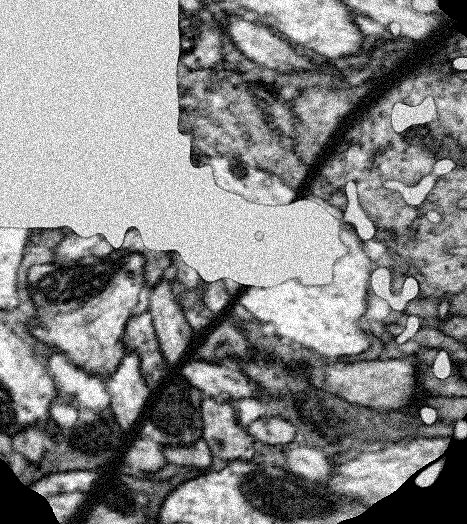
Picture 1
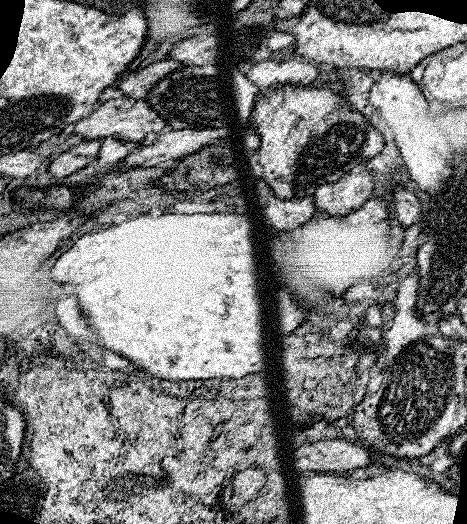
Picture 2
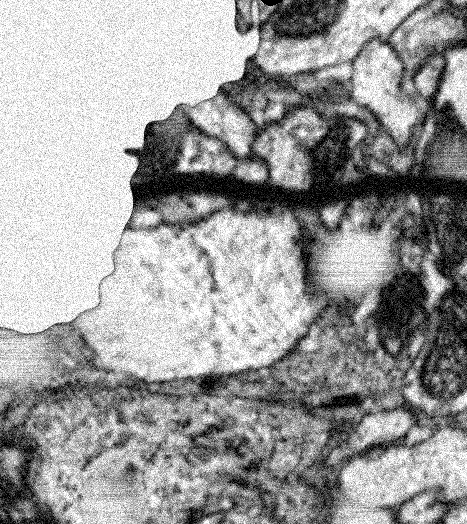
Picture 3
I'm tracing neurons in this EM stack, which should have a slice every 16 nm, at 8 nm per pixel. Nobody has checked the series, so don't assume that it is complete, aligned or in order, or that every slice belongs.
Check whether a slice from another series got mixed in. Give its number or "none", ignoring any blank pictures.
none

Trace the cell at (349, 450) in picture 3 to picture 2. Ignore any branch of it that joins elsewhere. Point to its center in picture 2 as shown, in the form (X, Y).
(337, 456)

